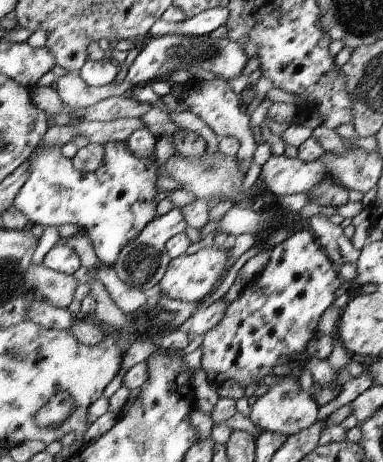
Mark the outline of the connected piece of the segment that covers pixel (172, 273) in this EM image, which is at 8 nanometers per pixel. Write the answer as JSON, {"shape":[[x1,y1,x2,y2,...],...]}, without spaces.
{"shape":[[219,241,213,247,203,247,193,255,179,255,175,259,169,261,165,275,161,277,161,281,157,283,155,289,159,289,169,301,181,301,181,303,199,303,207,297,207,293,213,291,213,287,217,285,217,281,229,271,227,259,229,259,231,249,221,249]]}

